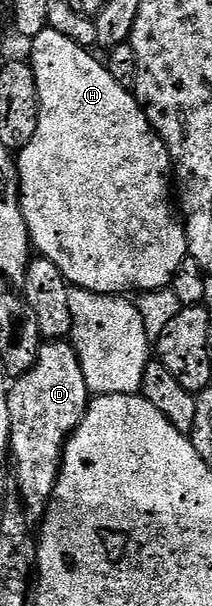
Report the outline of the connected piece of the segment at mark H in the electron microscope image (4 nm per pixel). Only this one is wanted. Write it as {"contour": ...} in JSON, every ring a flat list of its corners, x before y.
{"contour":[[46,28,32,38,33,51,29,56,29,64,36,79,39,113,37,129,33,139,23,150,18,152,20,206,23,208,25,223,34,252,40,257,57,263,57,267,65,275,65,279,74,288,88,289,94,293,108,295,127,295,130,289,136,291,166,290,172,284,181,267,181,263,189,255,187,252,187,230,176,206,173,204,173,166,171,156,163,140,155,134,134,92,128,86,117,83,113,75,109,75,106,64,94,57,90,48,82,47,78,42,63,33]]}

